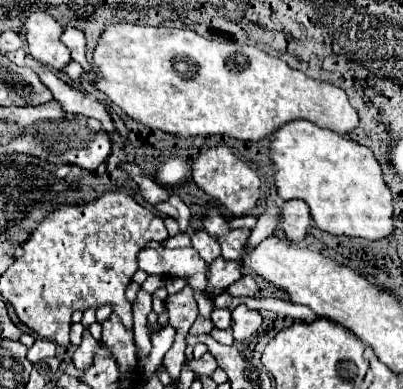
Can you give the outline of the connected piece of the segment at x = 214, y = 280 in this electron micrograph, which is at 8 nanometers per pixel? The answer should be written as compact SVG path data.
M218 257L216 261L210 263L208 267L208 285L206 285L206 295L216 297L224 293L232 283L236 283L242 277L242 269L238 261L224 261Z

